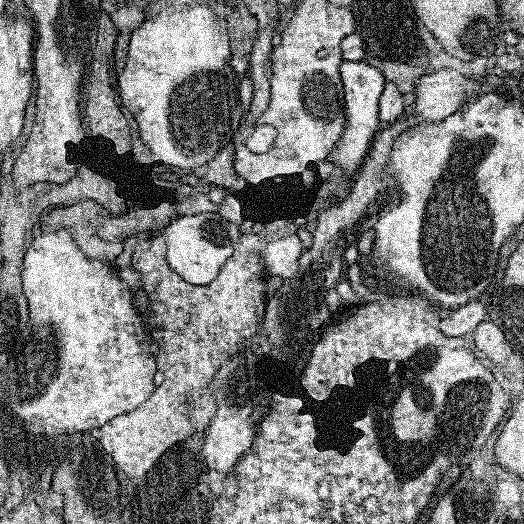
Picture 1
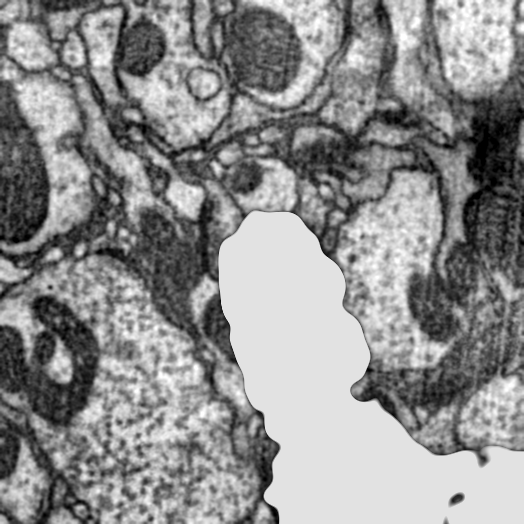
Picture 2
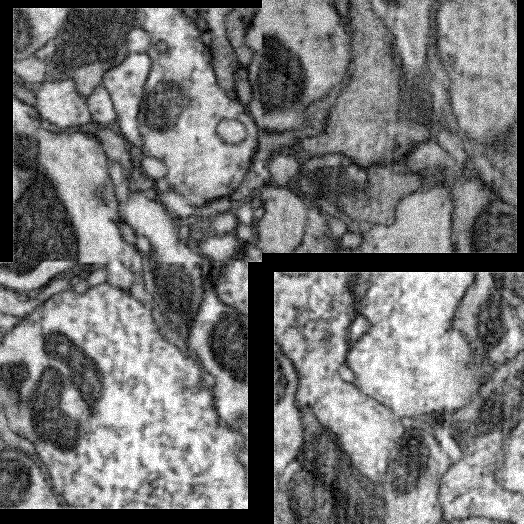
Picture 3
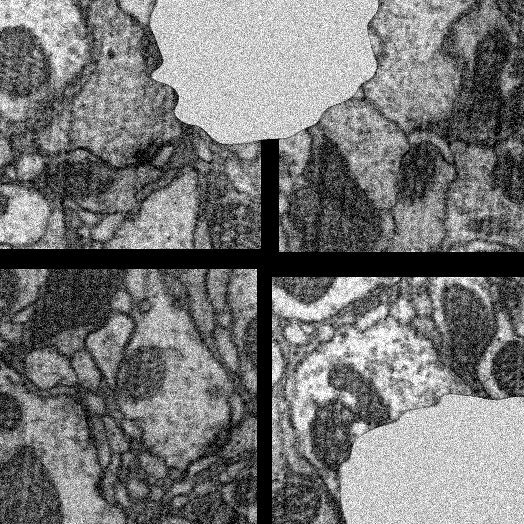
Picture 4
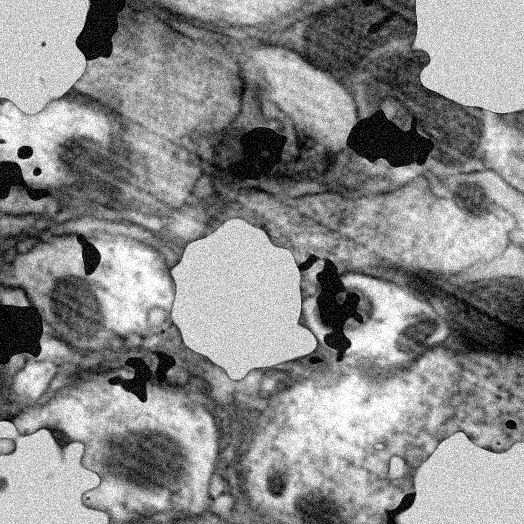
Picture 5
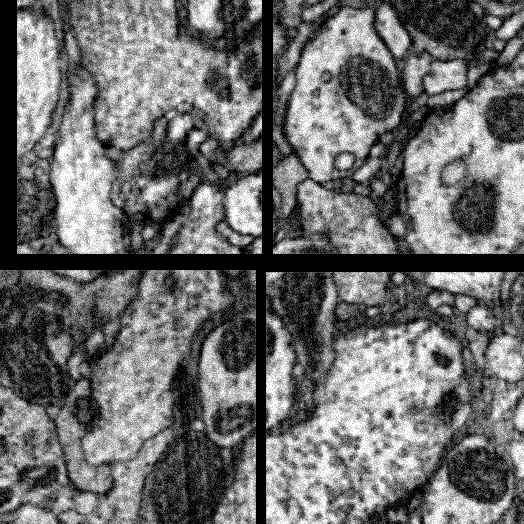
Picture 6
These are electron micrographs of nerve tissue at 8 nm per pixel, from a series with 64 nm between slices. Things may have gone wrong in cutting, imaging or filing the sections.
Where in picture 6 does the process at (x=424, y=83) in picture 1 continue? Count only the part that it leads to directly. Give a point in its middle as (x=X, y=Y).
(x=446, y=75)

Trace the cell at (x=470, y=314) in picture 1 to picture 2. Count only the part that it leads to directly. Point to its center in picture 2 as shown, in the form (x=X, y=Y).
(x=2, y=269)

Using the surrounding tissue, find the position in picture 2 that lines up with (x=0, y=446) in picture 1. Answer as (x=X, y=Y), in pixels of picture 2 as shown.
(x=468, y=388)

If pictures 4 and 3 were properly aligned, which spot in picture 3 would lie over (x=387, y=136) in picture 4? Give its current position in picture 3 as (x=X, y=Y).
(x=382, y=418)

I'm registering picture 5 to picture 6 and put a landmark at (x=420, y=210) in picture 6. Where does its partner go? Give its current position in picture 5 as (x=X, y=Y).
(x=170, y=408)

